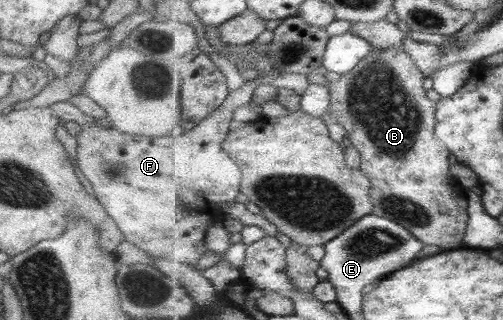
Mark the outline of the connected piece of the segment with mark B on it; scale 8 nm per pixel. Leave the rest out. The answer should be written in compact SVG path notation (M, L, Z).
M374 48L373 52L361 61L361 64L356 66L352 72L342 75L340 79L331 83L331 114L333 118L345 129L349 142L354 145L359 151L362 158L361 170L370 178L372 182L372 190L370 190L370 198L374 201L374 214L382 215L384 218L393 219L394 222L402 224L410 233L422 244L433 244L441 247L444 251L453 251L456 249L465 248L464 237L469 226L469 194L468 190L460 185L458 180L454 178L451 172L451 164L454 161L453 157L446 148L446 145L437 137L437 102L434 102L426 96L424 89L423 72L415 65L413 58L403 48Z

